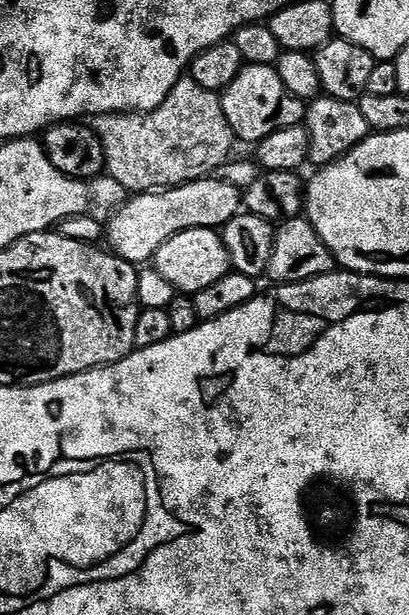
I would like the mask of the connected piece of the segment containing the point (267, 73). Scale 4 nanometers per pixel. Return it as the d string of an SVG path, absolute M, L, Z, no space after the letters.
M249 64L230 82L230 86L220 97L222 110L226 114L226 122L230 122L230 130L237 141L245 140L249 146L260 143L262 138L270 138L278 130L286 130L290 126L298 126L304 122L305 101L300 100L282 82L273 66Z

